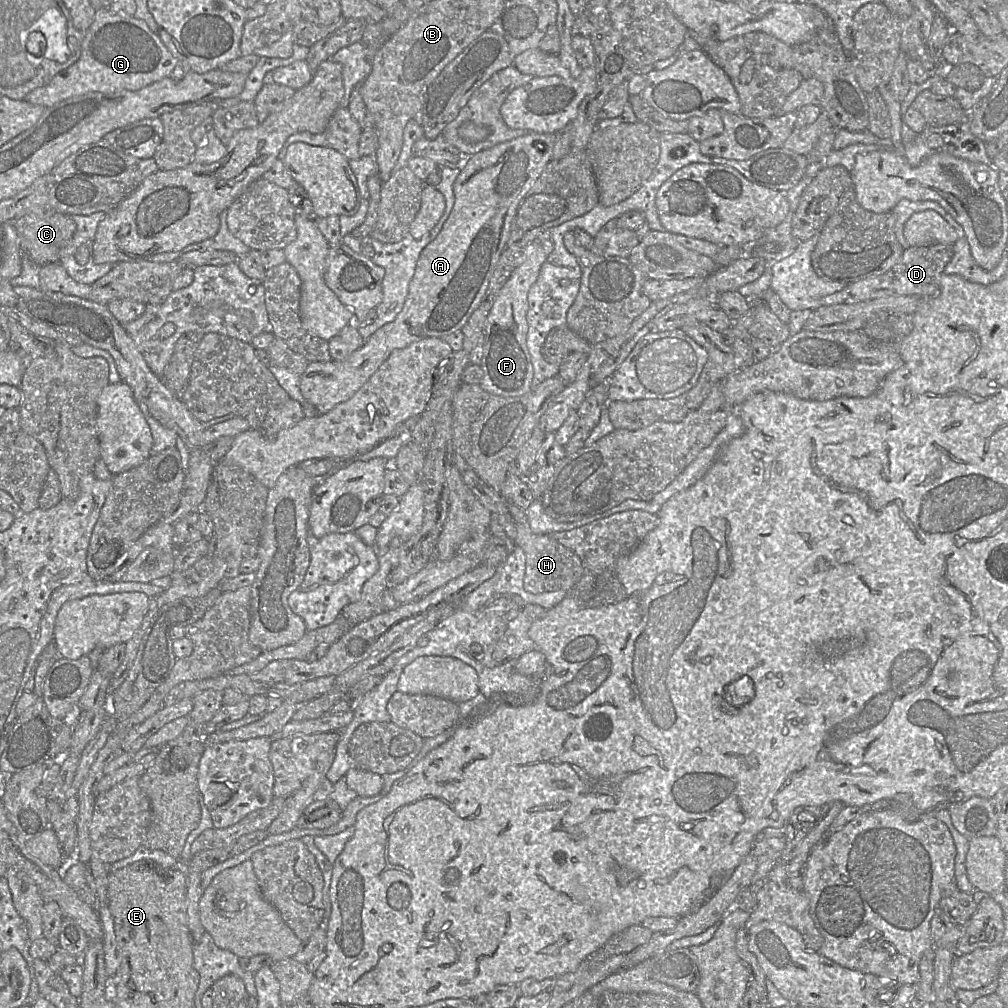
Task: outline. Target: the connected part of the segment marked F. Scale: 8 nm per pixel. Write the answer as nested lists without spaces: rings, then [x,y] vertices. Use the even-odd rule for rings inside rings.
[[[536,239],[524,248],[525,260],[511,274],[497,294],[484,326],[483,356],[480,366],[483,378],[480,387],[486,392],[516,397],[526,394],[532,388],[533,366],[527,348],[528,293],[536,283],[542,264],[554,249],[552,241],[538,242]]]

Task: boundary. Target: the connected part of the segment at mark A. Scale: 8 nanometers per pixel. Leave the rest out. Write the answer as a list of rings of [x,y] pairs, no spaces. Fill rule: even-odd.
[[[528,133],[529,135],[498,144],[465,158],[453,185],[455,202],[452,211],[437,237],[420,253],[415,273],[409,284],[407,298],[396,319],[375,331],[364,341],[362,347],[354,351],[346,360],[308,363],[300,376],[300,391],[302,396],[315,407],[318,414],[327,413],[337,404],[351,398],[394,350],[405,348],[424,338],[441,339],[461,331],[473,312],[480,306],[500,256],[507,247],[518,206],[552,160],[555,135]]]

